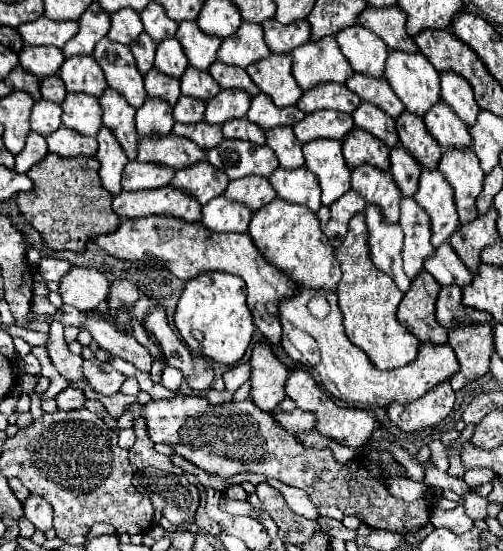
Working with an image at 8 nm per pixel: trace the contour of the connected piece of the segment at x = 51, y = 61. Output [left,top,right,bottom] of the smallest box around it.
[19,45,65,77]

